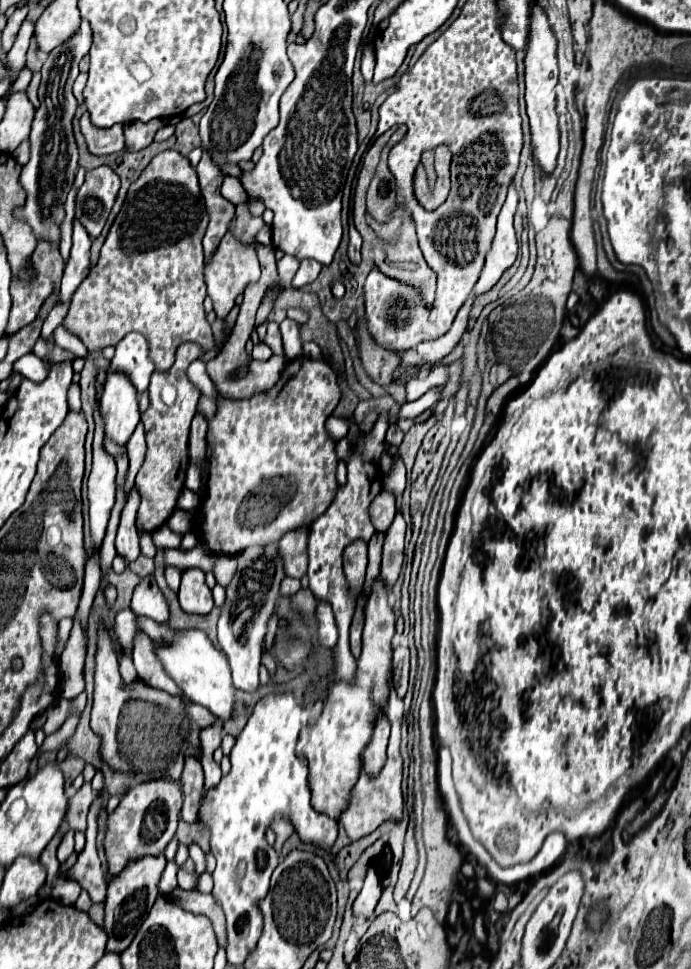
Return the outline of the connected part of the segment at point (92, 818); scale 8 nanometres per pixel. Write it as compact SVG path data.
M97 793L88 813L86 846L78 854L76 864L66 872L68 878L76 880L90 894L92 902L102 902L106 898L106 880L104 880L104 874L102 874L102 868L100 868L100 858L96 854L98 815L102 804L101 793Z

